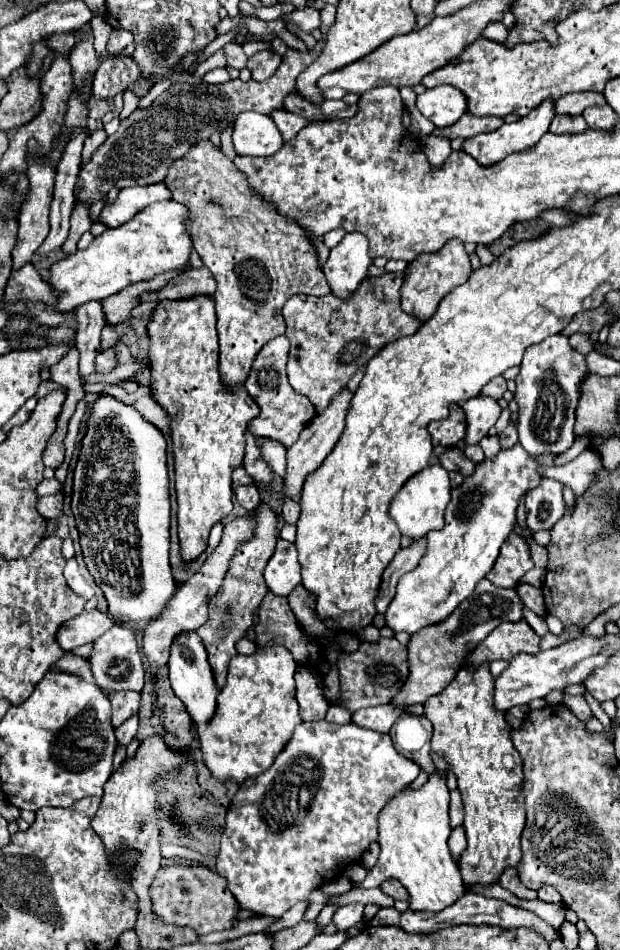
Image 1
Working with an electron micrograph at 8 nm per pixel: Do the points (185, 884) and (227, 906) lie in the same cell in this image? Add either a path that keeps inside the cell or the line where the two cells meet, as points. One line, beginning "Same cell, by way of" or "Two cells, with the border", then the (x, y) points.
Same cell, by way of (208, 896)

